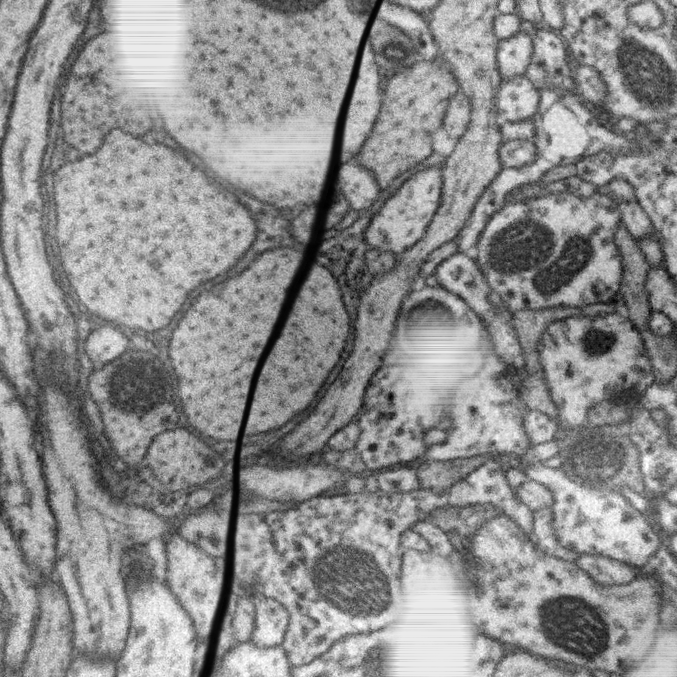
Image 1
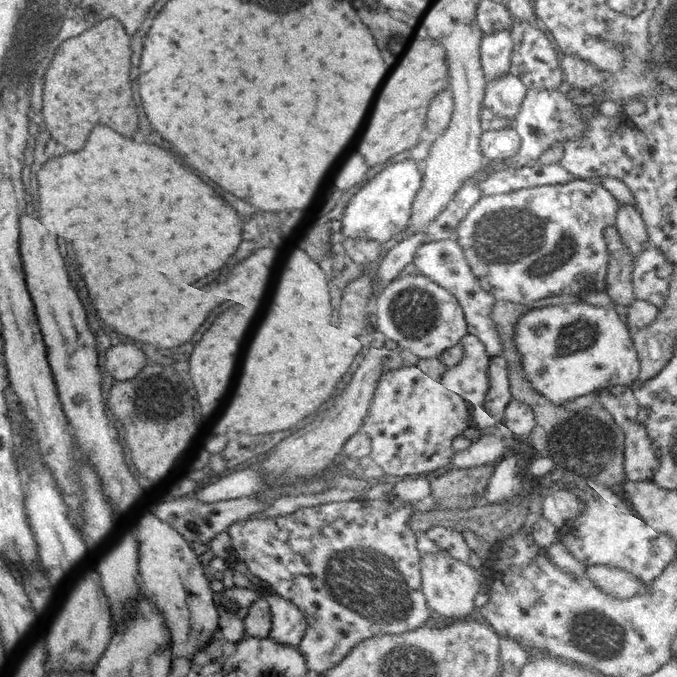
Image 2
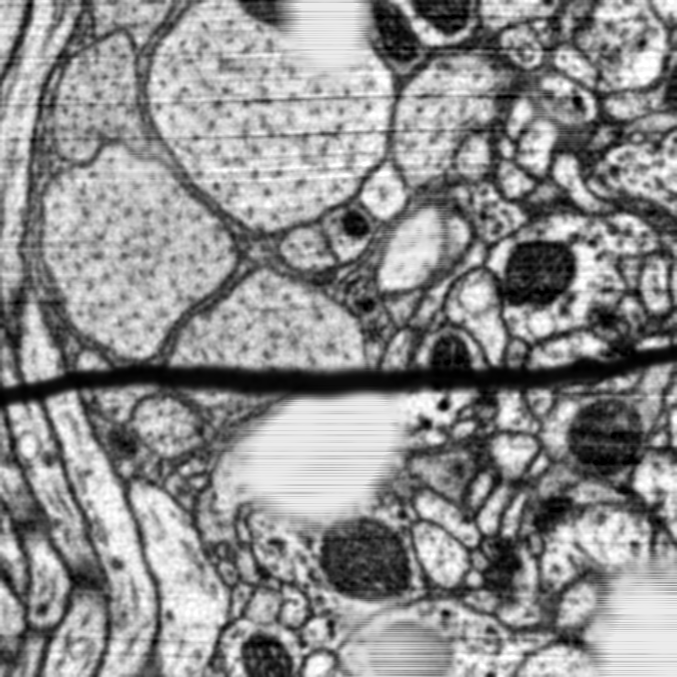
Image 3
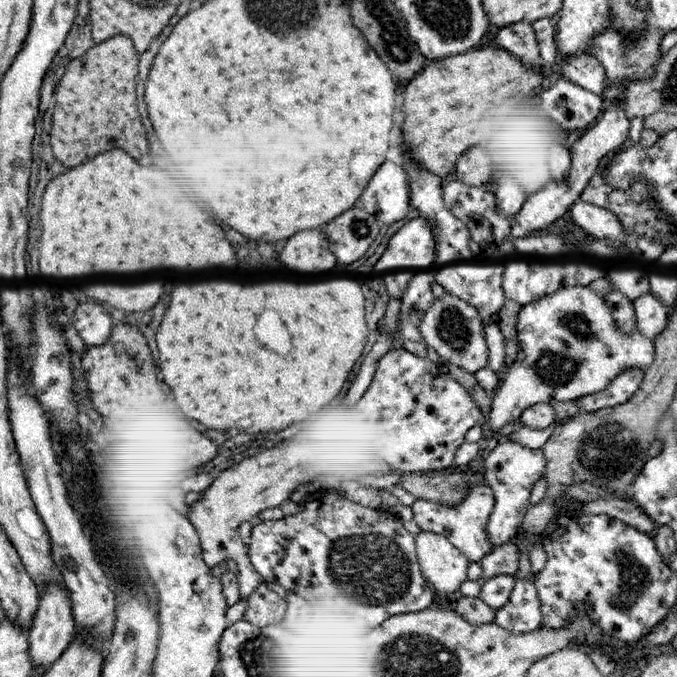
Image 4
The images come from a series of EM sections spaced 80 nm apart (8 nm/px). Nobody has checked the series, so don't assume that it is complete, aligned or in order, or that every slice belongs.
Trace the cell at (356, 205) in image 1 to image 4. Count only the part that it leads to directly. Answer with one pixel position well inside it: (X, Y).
(387, 196)

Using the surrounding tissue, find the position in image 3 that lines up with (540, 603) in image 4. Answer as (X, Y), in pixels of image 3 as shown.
(539, 597)

